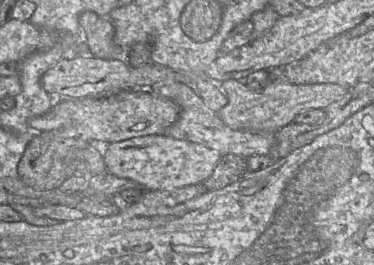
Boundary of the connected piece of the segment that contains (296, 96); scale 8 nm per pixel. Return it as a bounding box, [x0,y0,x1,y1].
[217,79,348,133]

